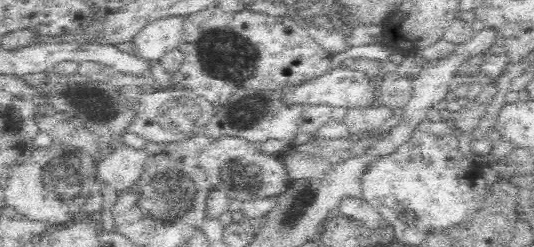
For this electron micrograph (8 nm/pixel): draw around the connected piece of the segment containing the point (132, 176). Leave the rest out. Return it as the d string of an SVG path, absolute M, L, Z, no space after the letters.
M126 144L117 145L117 149L117 153L103 158L102 163L97 165L97 178L116 191L117 195L121 195L141 180L149 154L144 149L133 149Z

